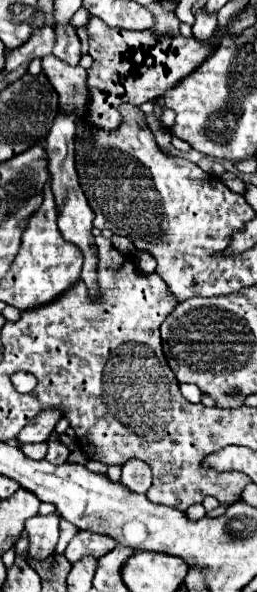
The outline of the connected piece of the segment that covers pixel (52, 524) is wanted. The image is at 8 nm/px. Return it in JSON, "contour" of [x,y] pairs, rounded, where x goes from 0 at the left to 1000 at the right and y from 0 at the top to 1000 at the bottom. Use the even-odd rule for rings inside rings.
{"contour":[[[132,870],[117,877],[101,877],[93,894],[109,897],[109,944],[179,944],[210,934],[210,924],[226,917],[226,880],[233,870],[187,870],[187,873],[156,873]]]}

